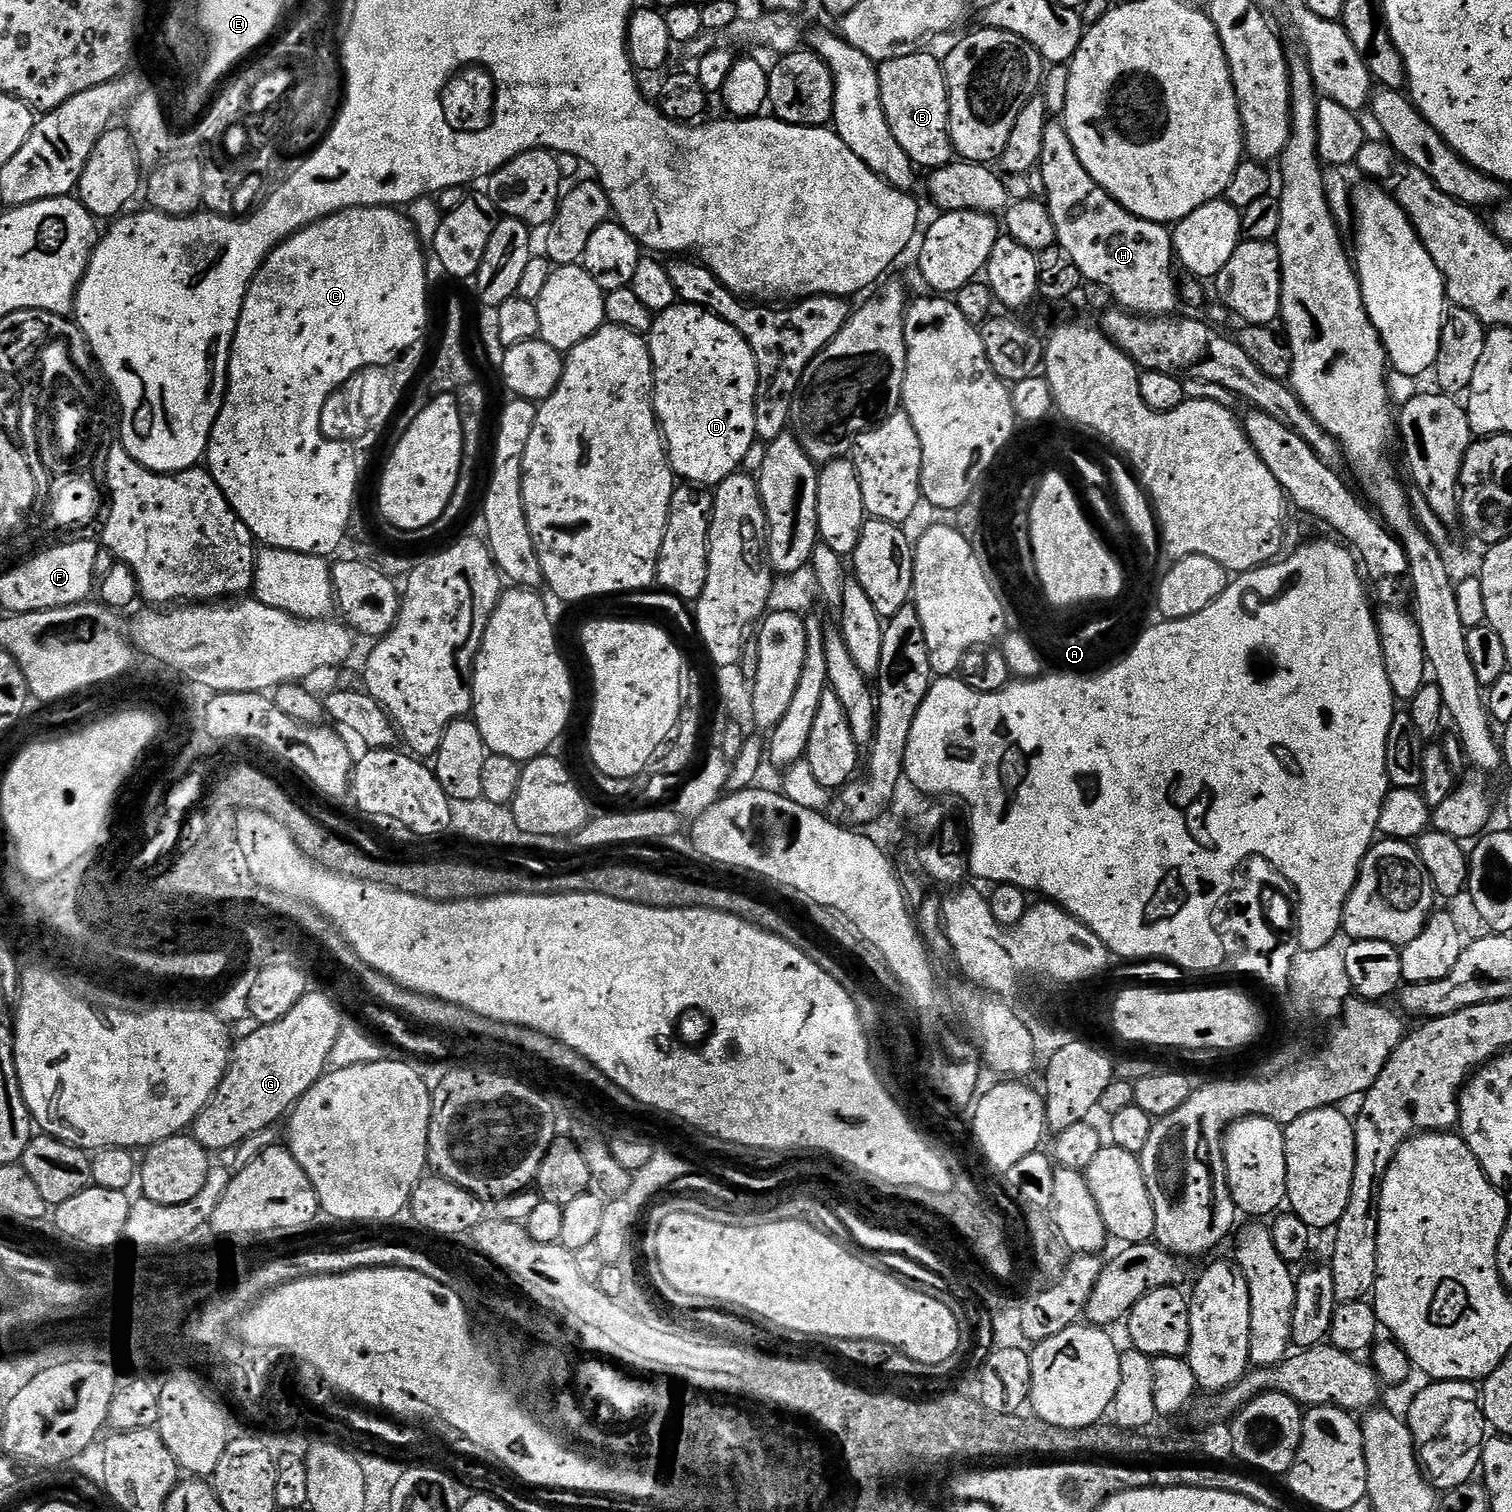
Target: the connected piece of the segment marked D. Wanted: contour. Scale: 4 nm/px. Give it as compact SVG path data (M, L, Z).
M677 302L653 319L646 339L656 383L652 401L673 472L681 481L693 486L721 484L741 467L746 452L758 440L754 426L758 366L746 338L708 309Z

